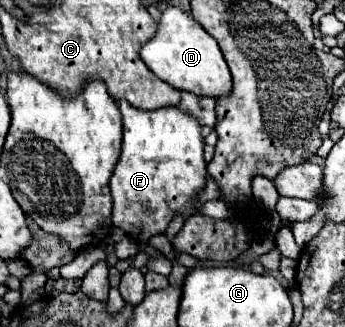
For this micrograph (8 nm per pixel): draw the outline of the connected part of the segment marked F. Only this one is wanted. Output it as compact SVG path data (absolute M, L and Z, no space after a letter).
M120 99L118 105L122 111L122 119L124 119L124 139L122 139L120 159L110 179L110 189L112 189L112 199L114 199L112 223L114 227L120 227L128 237L140 243L146 243L152 235L164 233L164 229L168 227L170 219L176 213L190 217L200 211L200 209L194 209L190 201L202 191L204 179L206 179L204 139L200 133L202 125L198 123L196 117L182 111L178 105L170 105L170 107L162 107L154 111L136 109L126 99Z

